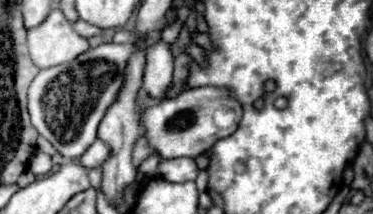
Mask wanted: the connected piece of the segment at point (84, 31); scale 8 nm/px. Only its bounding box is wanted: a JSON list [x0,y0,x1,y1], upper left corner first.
[73,21,103,39]

